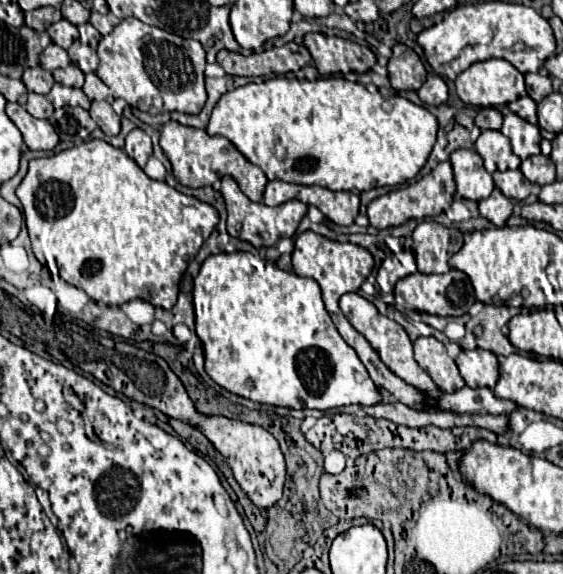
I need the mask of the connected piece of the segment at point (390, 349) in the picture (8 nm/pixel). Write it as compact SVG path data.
M344 294L340 298L340 310L344 312L344 316L348 318L348 322L370 342L370 346L380 354L382 362L396 374L400 376L402 380L406 380L408 384L428 392L430 396L440 396L440 388L430 380L430 376L416 364L414 356L412 356L412 342L408 338L408 334L402 330L400 324L396 324L394 320L382 316L376 306L372 302L368 302L366 298L362 298L360 294Z

